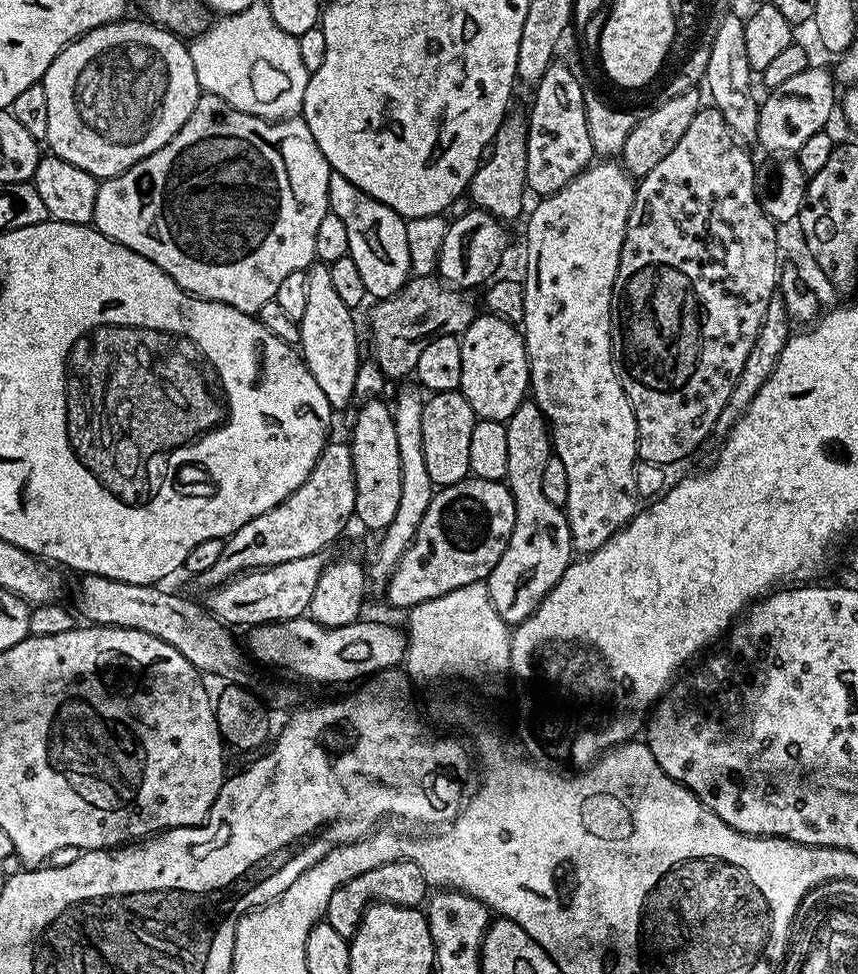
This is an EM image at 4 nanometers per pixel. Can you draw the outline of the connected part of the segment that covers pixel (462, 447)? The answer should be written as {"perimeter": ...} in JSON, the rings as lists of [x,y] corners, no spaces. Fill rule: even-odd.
{"perimeter":[[[460,391],[434,392],[422,410],[422,450],[433,485],[457,484],[470,476],[470,437],[478,417]]]}

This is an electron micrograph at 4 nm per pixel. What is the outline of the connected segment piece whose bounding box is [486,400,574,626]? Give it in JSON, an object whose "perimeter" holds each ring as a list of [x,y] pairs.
{"perimeter":[[[525,400],[506,426],[509,461],[504,480],[514,498],[514,530],[486,583],[497,614],[507,625],[515,626],[528,618],[557,584],[574,558],[574,549],[568,517],[563,509],[547,501],[542,489],[543,468],[554,450],[548,421],[535,401]]]}

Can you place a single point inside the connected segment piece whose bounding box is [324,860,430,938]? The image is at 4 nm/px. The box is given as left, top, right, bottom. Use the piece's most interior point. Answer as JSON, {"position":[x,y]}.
{"position":[401,883]}

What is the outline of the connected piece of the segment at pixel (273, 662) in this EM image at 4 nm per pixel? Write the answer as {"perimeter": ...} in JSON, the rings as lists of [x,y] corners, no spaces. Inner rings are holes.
{"perimeter":[[[310,618],[279,620],[269,624],[257,624],[249,632],[252,633],[248,636],[248,644],[246,640],[246,652],[255,663],[257,660],[268,668],[281,668],[282,671],[297,676],[292,677],[297,681],[313,680],[316,684],[348,684],[351,680],[359,681],[361,678],[375,676],[378,672],[385,672],[387,668],[397,667],[408,651],[408,637],[401,629],[399,632],[392,624],[367,618],[337,628],[327,628]]]}

